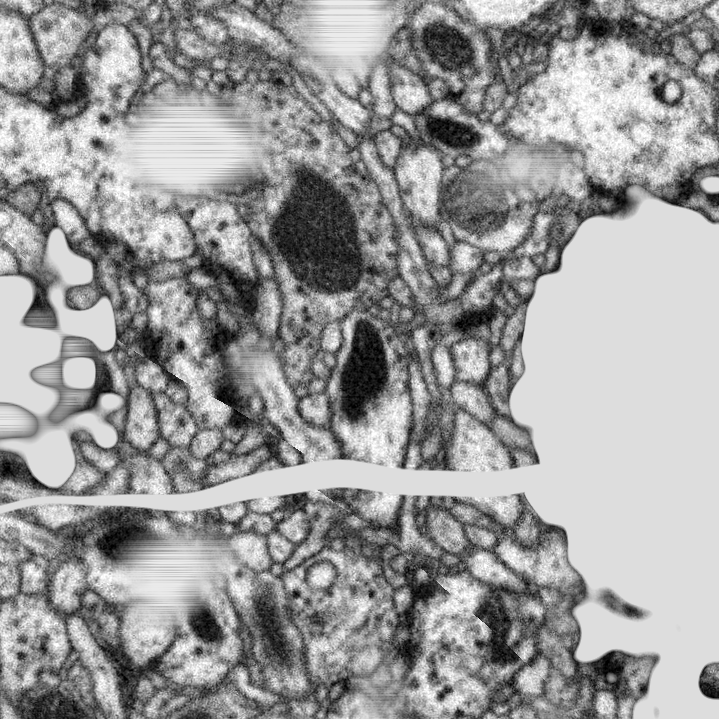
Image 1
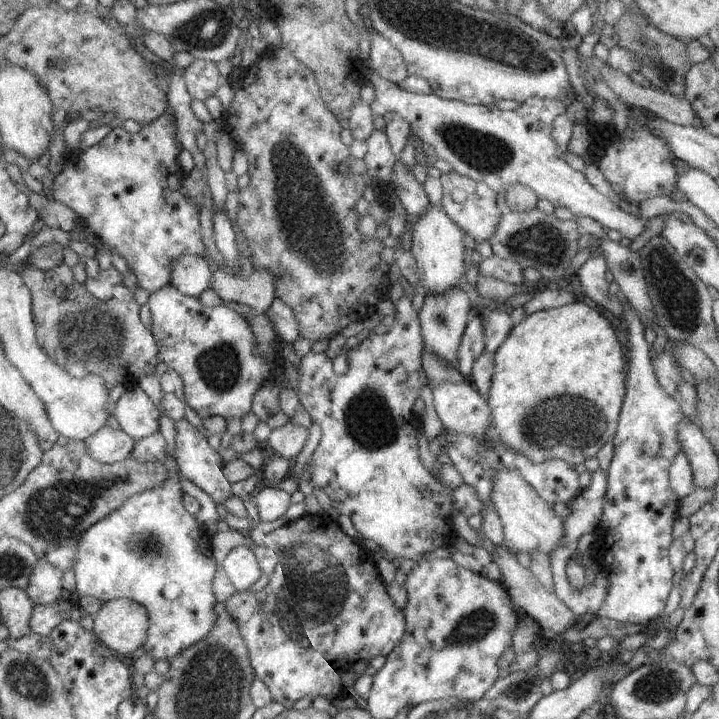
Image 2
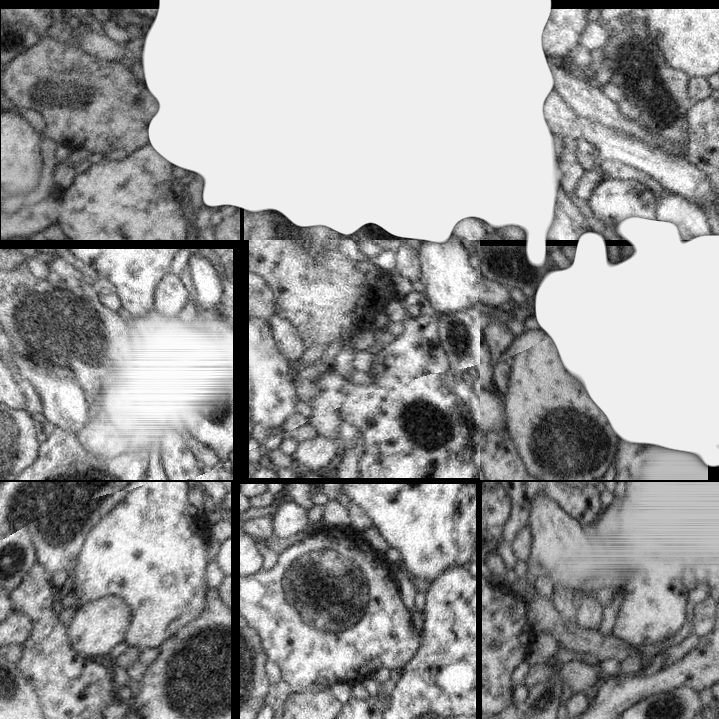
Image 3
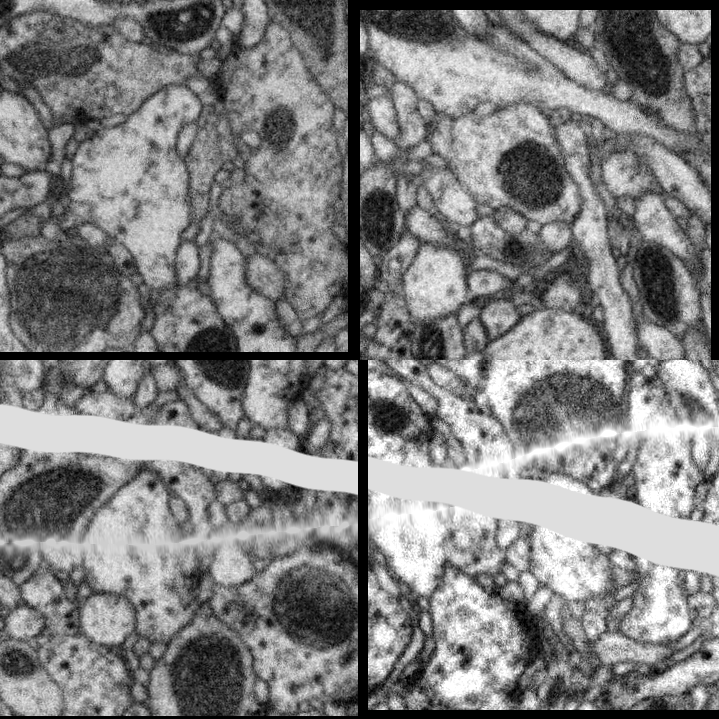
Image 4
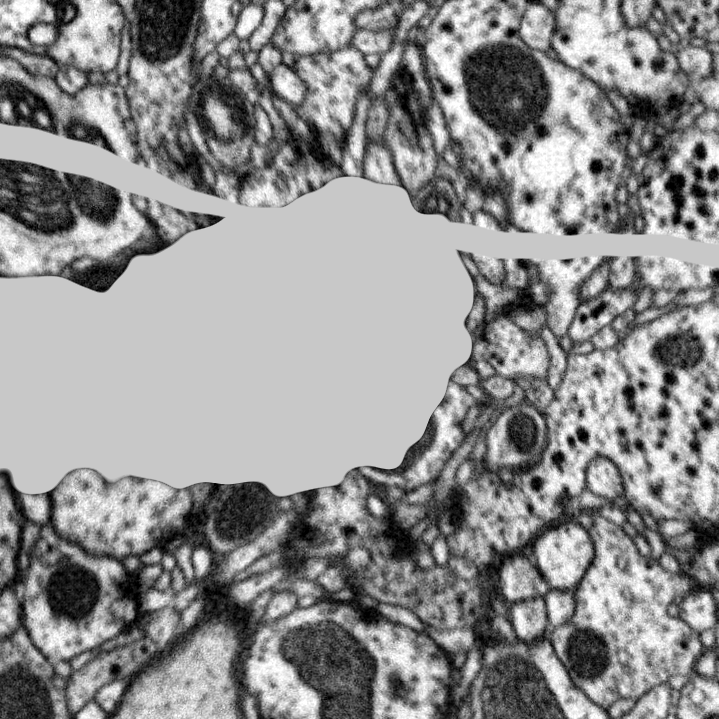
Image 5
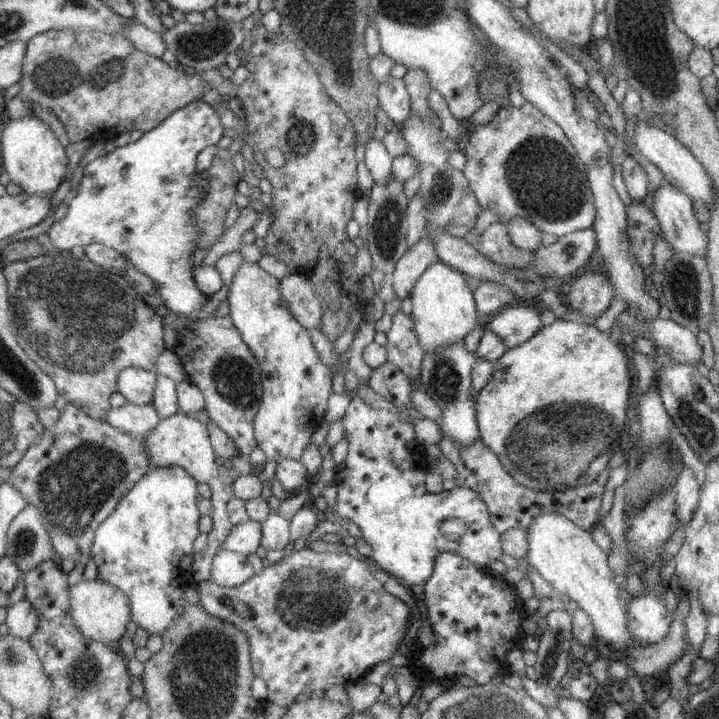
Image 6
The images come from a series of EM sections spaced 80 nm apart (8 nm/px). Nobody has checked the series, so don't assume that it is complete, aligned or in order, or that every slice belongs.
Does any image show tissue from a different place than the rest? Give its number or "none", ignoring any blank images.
5

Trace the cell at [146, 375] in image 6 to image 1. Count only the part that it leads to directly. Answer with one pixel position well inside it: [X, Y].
[141, 431]

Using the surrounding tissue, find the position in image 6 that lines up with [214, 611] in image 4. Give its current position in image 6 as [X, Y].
[212, 610]

